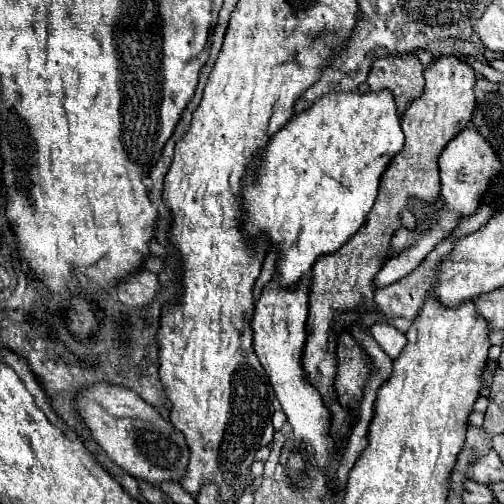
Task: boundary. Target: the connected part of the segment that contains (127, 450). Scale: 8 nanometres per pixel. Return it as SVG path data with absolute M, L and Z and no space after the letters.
M96 383L78 395L76 405L96 443L128 475L152 485L160 485L164 481L178 483L184 477L190 461L190 449L184 435L176 431L170 421L164 421L160 413L134 391L110 383Z

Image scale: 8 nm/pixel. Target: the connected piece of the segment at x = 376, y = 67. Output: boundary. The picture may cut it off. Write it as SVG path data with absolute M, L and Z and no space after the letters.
M412 53L388 55L372 63L368 85L372 91L384 91L384 89L392 91L396 109L402 115L406 105L412 99L420 97L420 91L424 89L422 71L424 65Z

